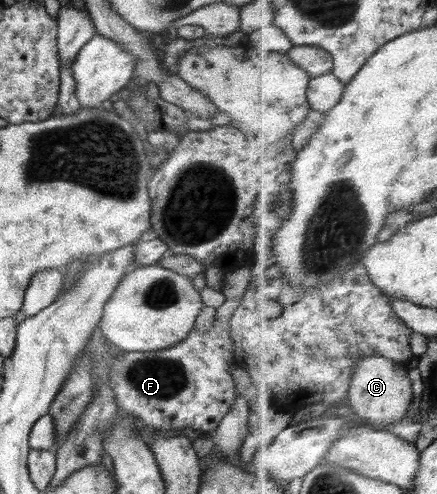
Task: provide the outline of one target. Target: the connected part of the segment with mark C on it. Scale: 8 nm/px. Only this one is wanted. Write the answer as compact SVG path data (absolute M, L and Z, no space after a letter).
M377 355L363 358L363 362L355 368L350 397L346 402L360 420L365 420L371 426L389 426L407 418L418 400L413 394L413 382L407 364L399 364L393 358Z

